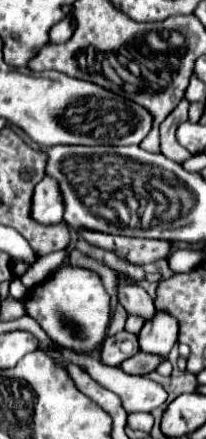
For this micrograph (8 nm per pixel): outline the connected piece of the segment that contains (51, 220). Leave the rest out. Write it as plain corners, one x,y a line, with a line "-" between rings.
45,177
33,193
31,201
31,219
41,225
55,225
63,221
63,201
57,183
51,177

